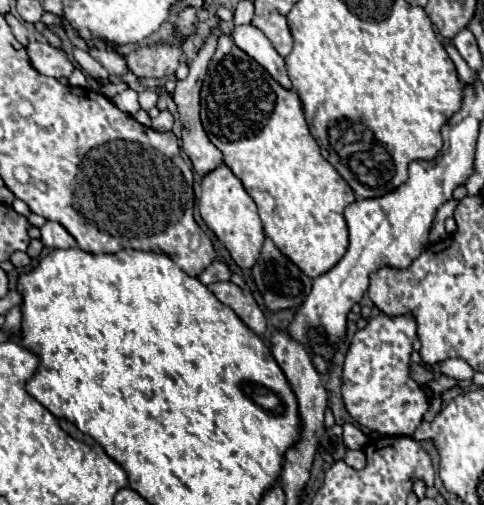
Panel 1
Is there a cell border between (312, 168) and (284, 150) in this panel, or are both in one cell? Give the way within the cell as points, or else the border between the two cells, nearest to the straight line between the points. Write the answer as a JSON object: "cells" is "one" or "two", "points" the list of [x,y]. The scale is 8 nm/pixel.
{"cells":"one","points":[[294,158]]}

